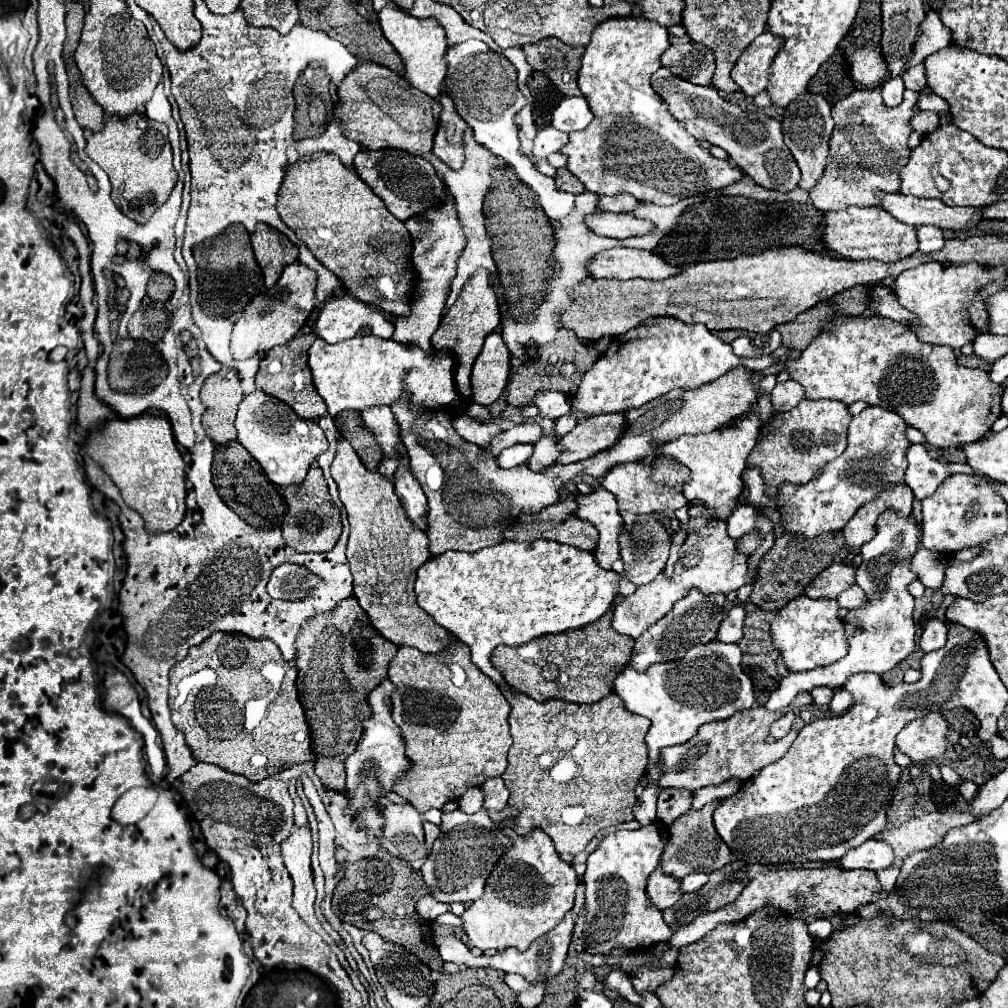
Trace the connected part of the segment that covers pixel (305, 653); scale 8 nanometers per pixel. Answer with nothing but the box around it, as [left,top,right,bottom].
[296,598,398,792]

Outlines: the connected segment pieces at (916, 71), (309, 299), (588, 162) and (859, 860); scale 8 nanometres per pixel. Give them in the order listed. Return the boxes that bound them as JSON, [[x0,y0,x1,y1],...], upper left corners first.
[[902,64,926,90],[232,262,316,360],[560,18,742,206],[840,840,894,872]]

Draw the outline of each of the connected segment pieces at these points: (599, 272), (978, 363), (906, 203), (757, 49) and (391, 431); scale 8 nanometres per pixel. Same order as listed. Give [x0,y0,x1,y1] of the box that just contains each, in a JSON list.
[[588,248,680,280],[957,354,992,372],[880,194,982,230],[732,32,784,98],[362,406,400,460]]

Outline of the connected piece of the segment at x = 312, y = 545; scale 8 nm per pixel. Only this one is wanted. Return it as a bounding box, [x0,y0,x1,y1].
[282,486,342,552]

